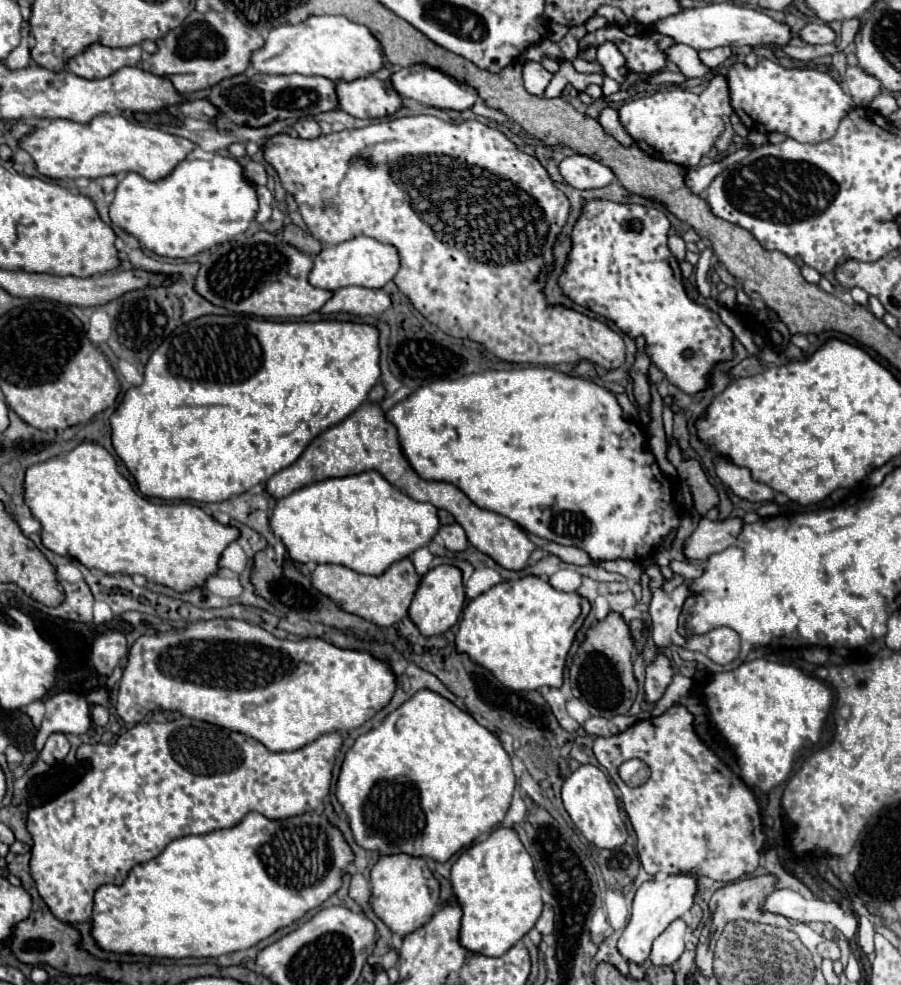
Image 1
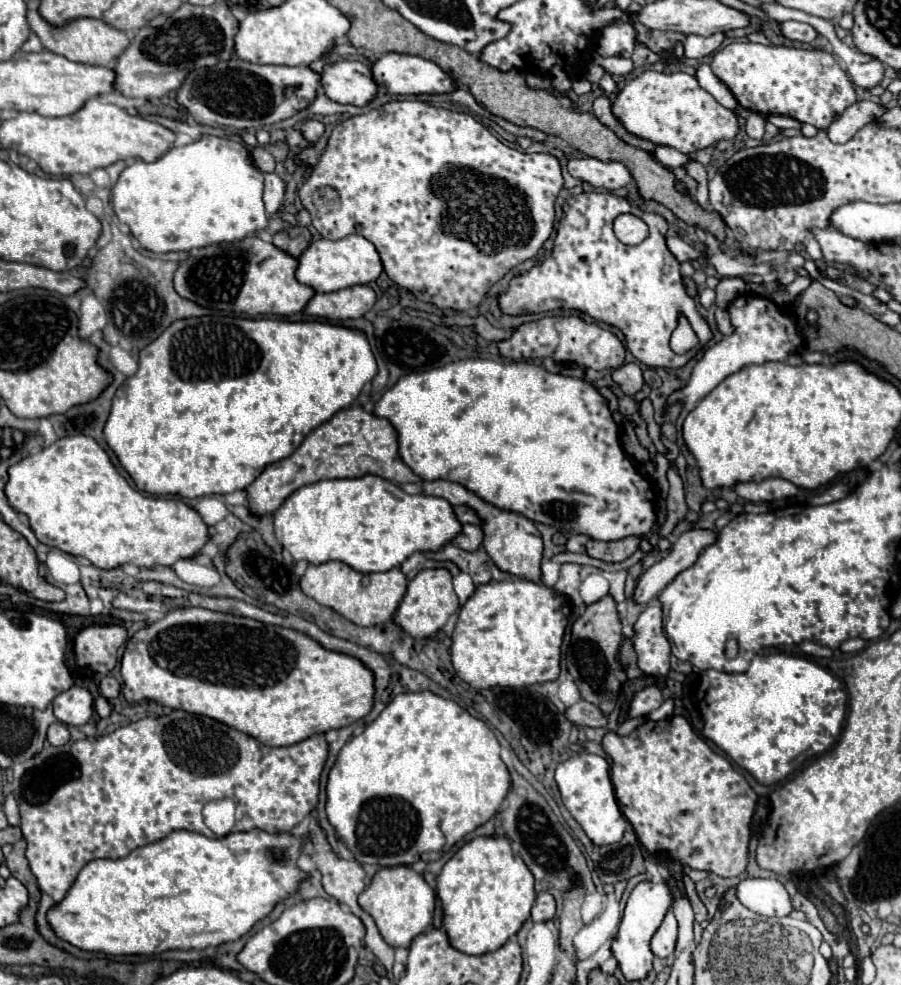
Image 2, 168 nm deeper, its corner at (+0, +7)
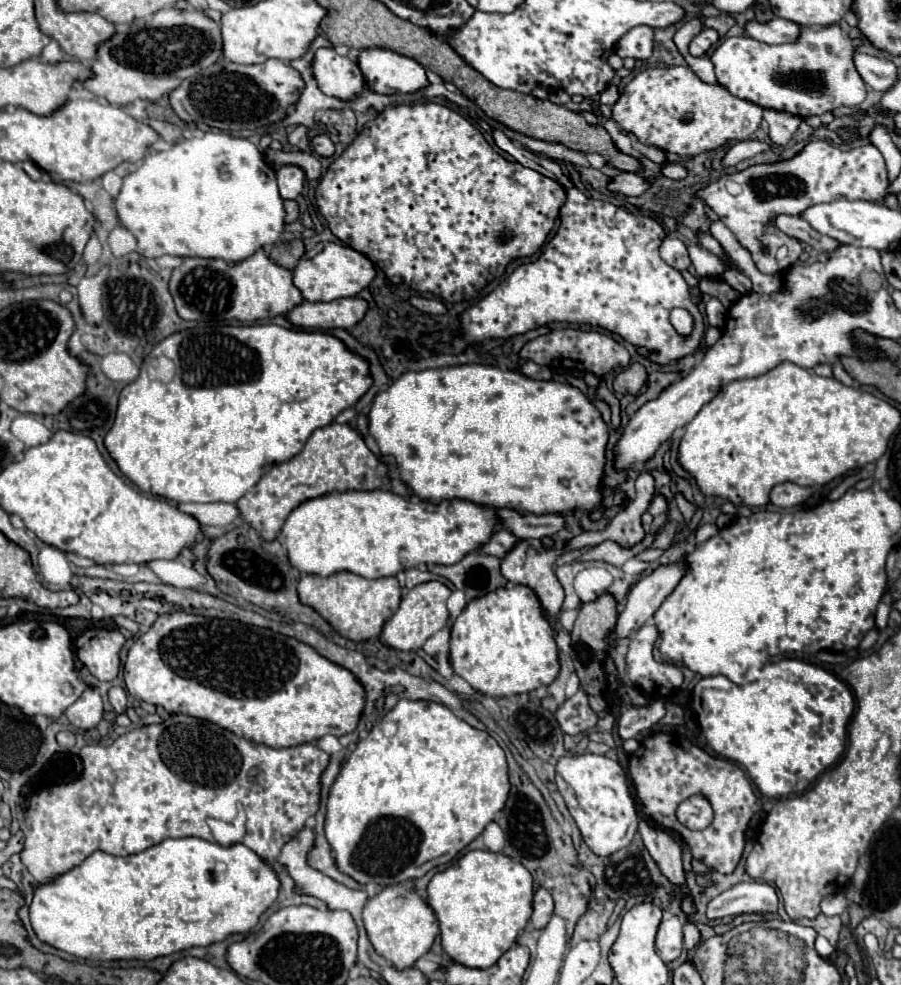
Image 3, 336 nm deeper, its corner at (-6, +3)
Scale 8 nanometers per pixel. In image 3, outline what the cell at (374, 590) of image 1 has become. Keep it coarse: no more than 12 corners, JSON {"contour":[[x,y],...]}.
{"contour":[[305,574],[297,592],[341,636],[377,638],[401,602],[395,576]]}

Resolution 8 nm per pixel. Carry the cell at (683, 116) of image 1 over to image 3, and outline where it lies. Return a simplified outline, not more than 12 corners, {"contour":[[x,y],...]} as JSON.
{"contour":[[687,66],[639,72],[613,120],[697,156],[747,140],[763,108]]}

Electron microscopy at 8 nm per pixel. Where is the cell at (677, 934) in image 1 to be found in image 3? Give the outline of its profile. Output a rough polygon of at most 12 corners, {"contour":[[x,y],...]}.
{"contour":[[677,916],[661,922],[657,954],[671,962],[683,952],[683,922]]}

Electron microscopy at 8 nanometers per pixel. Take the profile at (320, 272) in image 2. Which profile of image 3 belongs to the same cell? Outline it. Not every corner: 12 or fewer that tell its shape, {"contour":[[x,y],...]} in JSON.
{"contour":[[319,242],[293,270],[307,302],[357,296],[373,262]]}

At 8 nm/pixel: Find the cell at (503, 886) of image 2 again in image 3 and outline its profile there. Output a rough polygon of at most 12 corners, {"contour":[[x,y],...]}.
{"contour":[[471,850],[427,902],[447,956],[489,968],[533,912],[533,876]]}

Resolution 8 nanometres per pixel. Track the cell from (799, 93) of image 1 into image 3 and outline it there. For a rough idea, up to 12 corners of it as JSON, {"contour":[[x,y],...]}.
{"contour":[[837,24],[797,44],[727,38],[711,54],[733,96],[799,118],[865,100]]}

